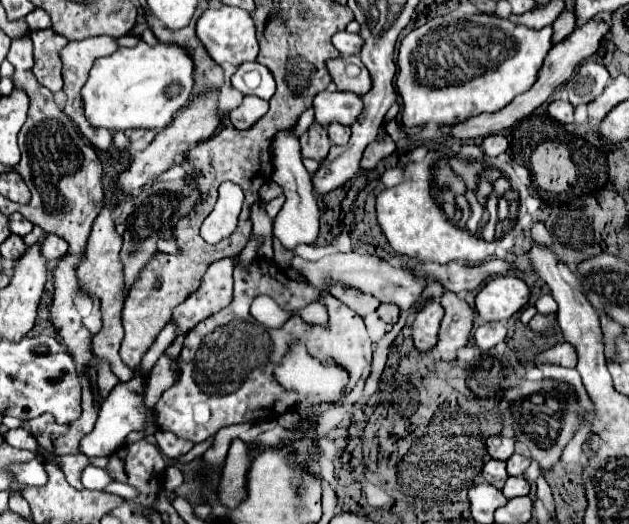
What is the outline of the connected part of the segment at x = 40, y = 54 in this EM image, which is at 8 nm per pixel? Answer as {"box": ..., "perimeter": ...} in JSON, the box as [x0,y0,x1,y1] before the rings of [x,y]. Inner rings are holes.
{"box":[31,28,68,91],"perimeter":[[[52,28],[31,31],[33,43],[34,75],[40,85],[50,91],[62,89],[62,59],[60,51],[68,43],[64,37],[54,33]]]}

